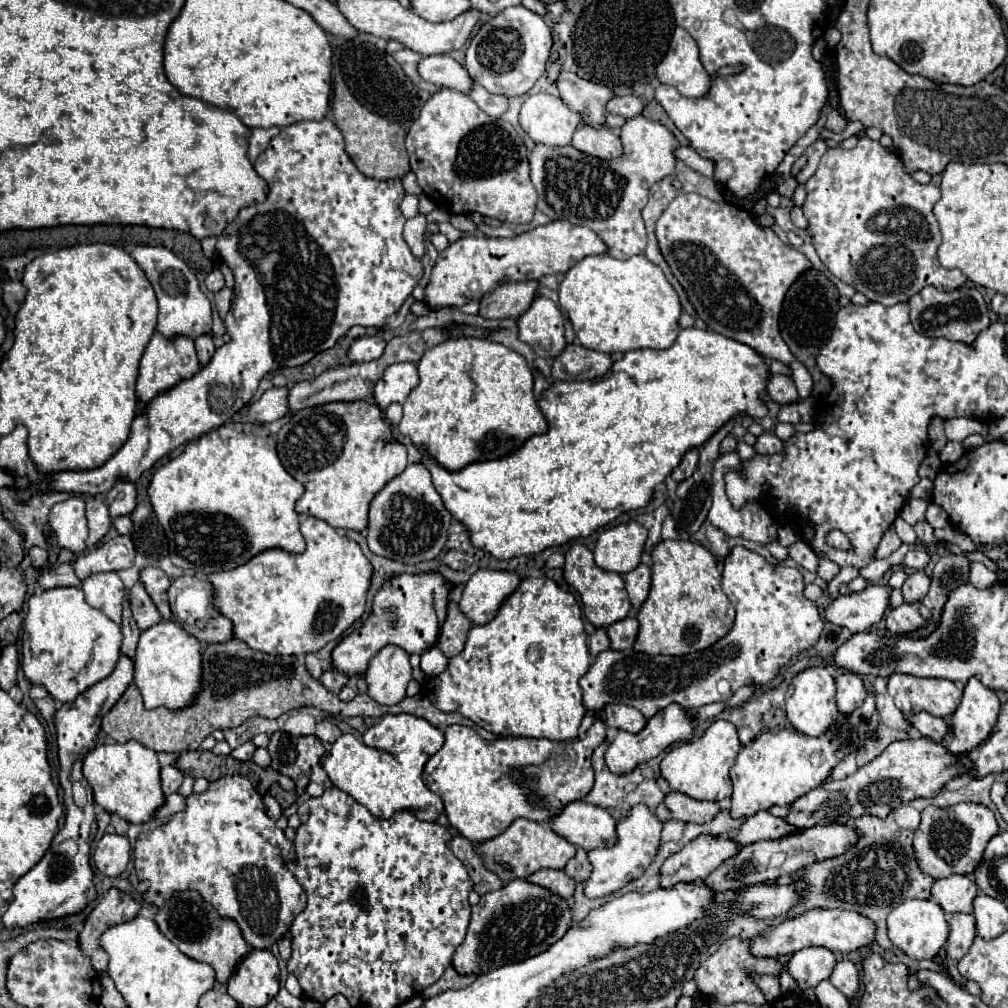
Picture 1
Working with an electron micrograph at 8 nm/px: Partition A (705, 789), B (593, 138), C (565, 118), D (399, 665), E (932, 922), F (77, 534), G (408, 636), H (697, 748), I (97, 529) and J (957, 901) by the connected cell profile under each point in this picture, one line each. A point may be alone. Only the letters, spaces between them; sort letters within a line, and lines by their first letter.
A H
B
C
D
E
F
G
I
J

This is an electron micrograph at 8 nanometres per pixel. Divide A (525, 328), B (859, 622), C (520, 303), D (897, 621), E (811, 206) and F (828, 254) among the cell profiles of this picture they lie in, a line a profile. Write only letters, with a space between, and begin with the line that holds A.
A
B
C
D
E F

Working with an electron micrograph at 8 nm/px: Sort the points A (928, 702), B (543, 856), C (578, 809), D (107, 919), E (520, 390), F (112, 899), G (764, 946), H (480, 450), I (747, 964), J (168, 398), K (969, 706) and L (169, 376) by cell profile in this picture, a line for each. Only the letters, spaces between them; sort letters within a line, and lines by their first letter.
A
B
C
D F
E H
G
I
J
K
L

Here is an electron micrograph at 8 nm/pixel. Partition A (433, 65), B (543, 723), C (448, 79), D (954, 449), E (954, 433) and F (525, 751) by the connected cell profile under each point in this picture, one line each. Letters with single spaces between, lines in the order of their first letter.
A C
B
D
E
F

